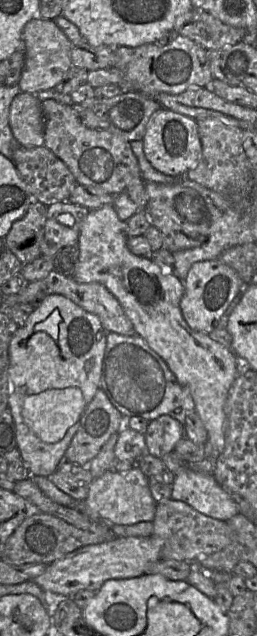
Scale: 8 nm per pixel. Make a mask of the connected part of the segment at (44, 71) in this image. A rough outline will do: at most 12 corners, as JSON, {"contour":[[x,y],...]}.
{"contour":[[55,20],[24,27],[22,92],[53,89],[73,66]]}

